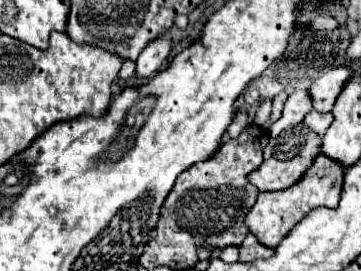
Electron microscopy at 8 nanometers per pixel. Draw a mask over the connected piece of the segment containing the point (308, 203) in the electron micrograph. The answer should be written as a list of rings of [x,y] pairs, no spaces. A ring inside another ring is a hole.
[[[319,153],[317,159],[311,163],[311,167],[303,173],[303,177],[295,185],[291,185],[291,187],[287,187],[283,191],[259,193],[257,203],[247,213],[249,231],[255,233],[259,243],[263,243],[267,247],[277,247],[287,237],[287,233],[311,209],[315,209],[315,207],[335,207],[339,203],[341,189],[343,189],[343,175],[345,175],[345,167],[341,163],[337,163],[335,159]]]

